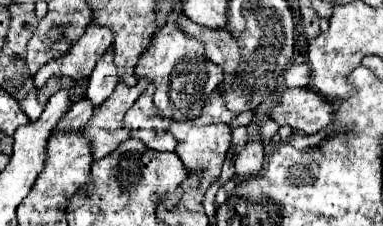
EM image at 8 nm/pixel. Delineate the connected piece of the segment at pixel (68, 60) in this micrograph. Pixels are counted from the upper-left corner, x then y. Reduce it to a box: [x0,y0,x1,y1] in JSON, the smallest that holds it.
[35,20,113,86]

